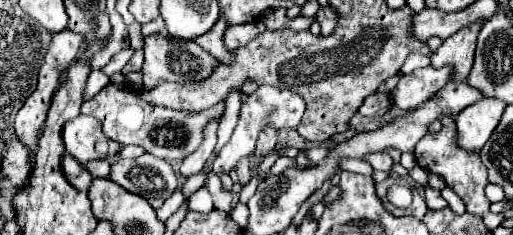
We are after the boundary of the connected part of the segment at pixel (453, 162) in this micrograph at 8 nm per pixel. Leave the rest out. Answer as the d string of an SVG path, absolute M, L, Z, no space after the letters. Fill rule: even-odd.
M440 115L440 121L442 121L442 129L438 133L426 133L418 141L418 145L414 149L416 163L424 171L442 177L444 183L466 203L466 211L468 213L472 213L472 215L486 215L490 211L490 201L484 195L484 189L488 185L486 167L482 165L478 153L472 153L472 151L456 147L456 123L454 123L454 115Z

